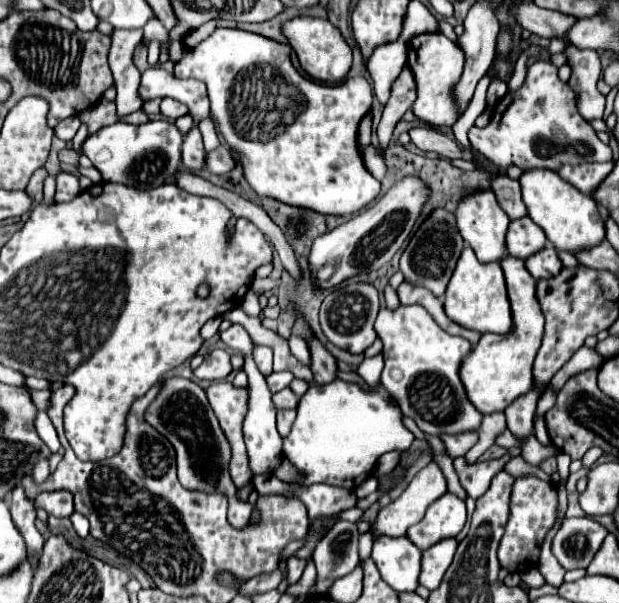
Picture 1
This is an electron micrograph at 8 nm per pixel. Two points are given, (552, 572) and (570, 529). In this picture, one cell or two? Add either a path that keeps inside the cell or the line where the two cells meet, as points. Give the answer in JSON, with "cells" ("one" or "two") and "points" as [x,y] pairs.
{"cells":"two","points":[[556,531],[552,539],[551,550],[553,556],[555,556],[559,564],[566,571]]}

